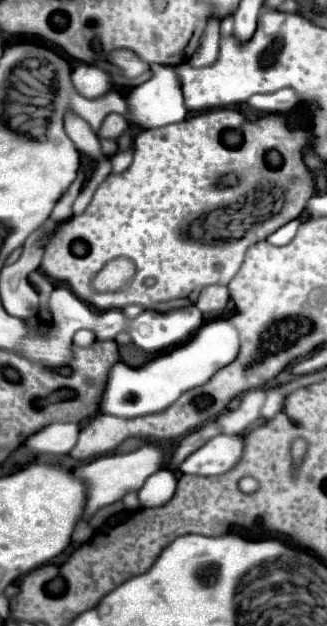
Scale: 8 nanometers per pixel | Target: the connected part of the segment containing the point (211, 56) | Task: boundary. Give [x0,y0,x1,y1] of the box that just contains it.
[188,18,220,66]

